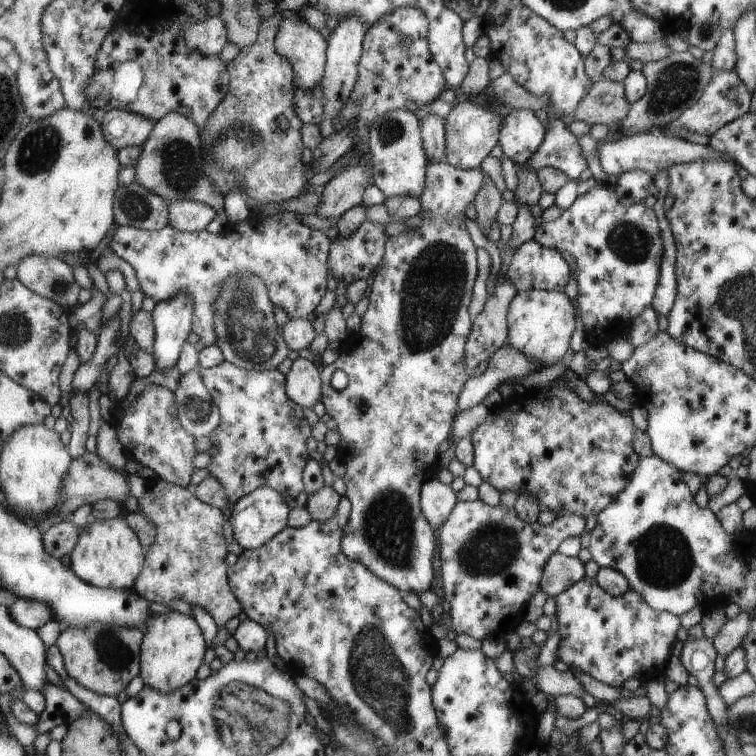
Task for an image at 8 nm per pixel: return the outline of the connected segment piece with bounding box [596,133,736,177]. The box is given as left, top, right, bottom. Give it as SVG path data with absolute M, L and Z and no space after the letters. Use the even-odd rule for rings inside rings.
M635 133L634 135L625 136L614 143L596 142L596 144L596 156L603 172L613 174L613 176L619 176L622 172L631 169L639 169L643 172L648 172L653 177L657 170L668 169L671 165L688 163L697 159L703 161L704 159L722 158L731 164L736 165L730 156L712 149L709 145L693 144L676 136Z

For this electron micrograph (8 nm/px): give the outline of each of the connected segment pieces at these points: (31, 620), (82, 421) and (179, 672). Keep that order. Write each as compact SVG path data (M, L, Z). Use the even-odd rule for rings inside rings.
M17 599L11 606L13 618L21 625L33 630L54 620L53 609L49 603L37 599Z
M75 393L69 400L72 408L72 420L69 426L72 437L69 441L69 452L75 457L83 456L87 452L85 442L89 438L89 424L91 424L91 410L87 393Z
M175 611L151 615L145 625L144 641L141 642L141 672L143 684L150 689L168 693L187 684L201 666L205 642L201 630L191 616Z

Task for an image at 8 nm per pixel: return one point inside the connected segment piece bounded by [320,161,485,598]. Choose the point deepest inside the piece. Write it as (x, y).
(405, 375)

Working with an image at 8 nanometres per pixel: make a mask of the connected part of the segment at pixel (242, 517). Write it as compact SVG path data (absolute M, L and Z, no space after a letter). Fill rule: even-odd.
M270 486L257 487L233 503L228 526L230 537L235 539L243 550L259 548L287 527L287 505L284 497Z

